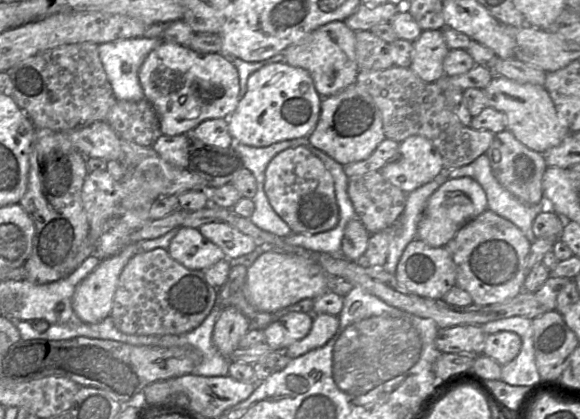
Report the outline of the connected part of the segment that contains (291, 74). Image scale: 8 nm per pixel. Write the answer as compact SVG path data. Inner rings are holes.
M270 63L249 76L245 95L228 118L228 131L235 143L252 147L307 138L317 126L321 102L308 71L288 63Z

